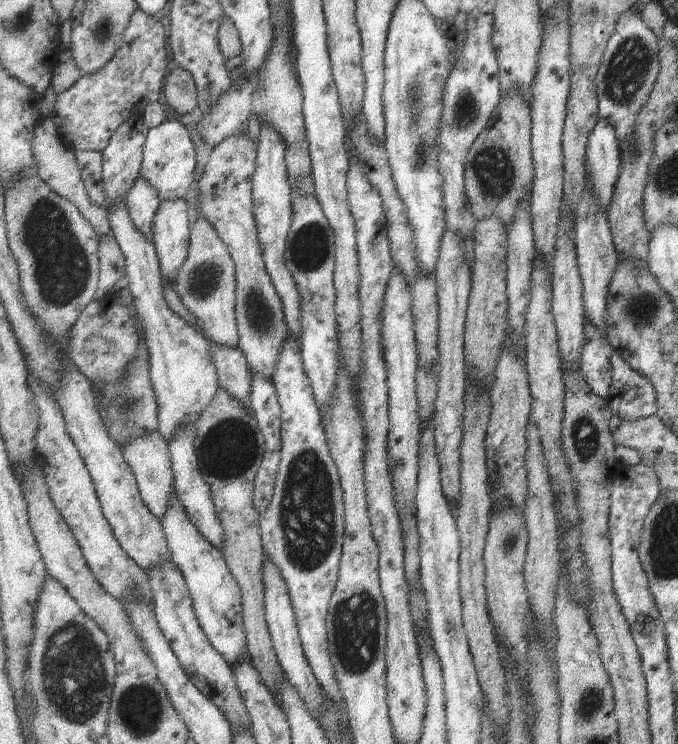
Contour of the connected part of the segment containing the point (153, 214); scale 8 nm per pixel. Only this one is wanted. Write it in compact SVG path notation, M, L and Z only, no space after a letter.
M140 176L134 183L134 188L131 188L125 206L135 227L149 243L154 243L155 220L162 208L162 201L155 188Z

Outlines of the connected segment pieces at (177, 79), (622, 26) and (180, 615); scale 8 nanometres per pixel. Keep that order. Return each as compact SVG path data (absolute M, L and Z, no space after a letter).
M172 65L164 82L166 102L179 115L195 113L199 96L194 76L188 70Z
M638 7L625 10L615 20L614 32L607 40L594 83L595 92L598 93L598 118L607 120L613 126L618 144L625 142L631 134L635 120L649 98L658 73L657 49L657 38L645 26Z
M172 560L153 566L148 572L151 588L153 588L154 609L157 620L166 639L170 641L171 648L179 657L183 670L188 673L203 694L216 704L226 716L230 726L235 728L252 728L250 714L247 704L243 700L243 694L239 690L239 684L230 664L219 651L211 644L206 632L203 632L196 615L193 599L187 581L183 578L183 573Z

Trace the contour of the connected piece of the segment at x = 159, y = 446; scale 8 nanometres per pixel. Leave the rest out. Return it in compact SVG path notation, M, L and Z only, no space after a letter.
M155 430L155 432L143 434L143 436L135 436L129 442L123 442L122 452L126 457L126 461L134 469L135 476L138 477L138 485L143 502L156 517L163 518L167 514L167 510L169 510L171 496L176 494L170 442L163 438L161 432Z

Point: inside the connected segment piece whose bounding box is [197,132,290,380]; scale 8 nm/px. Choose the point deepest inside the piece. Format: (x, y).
(226, 188)

